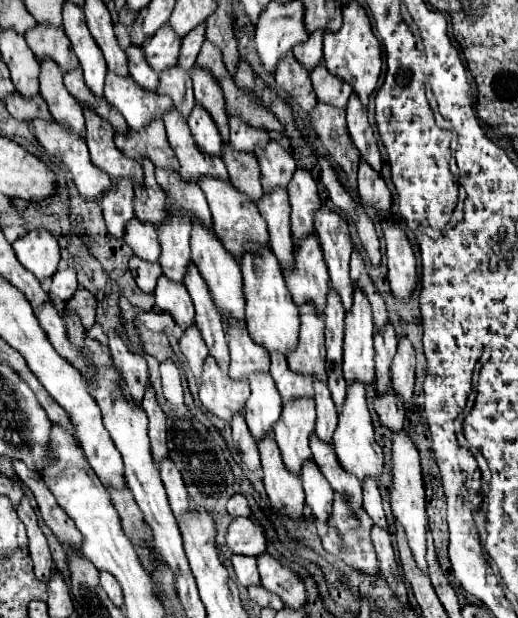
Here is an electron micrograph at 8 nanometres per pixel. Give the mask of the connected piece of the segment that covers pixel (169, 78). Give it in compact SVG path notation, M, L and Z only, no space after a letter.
M172 67L160 75L158 95L168 95L174 101L174 107L182 113L184 119L188 119L190 111L194 109L194 93L192 93L192 81L190 73L182 71L180 67Z

